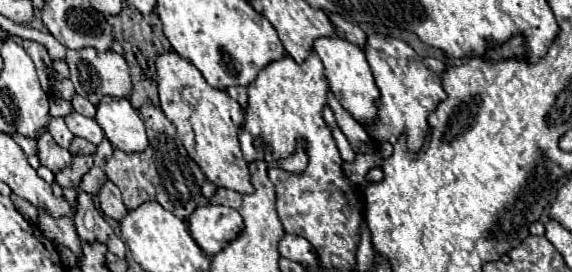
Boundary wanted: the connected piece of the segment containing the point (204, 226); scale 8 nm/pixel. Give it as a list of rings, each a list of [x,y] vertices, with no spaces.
[[[213,204],[197,208],[187,222],[193,240],[207,256],[213,256],[225,248],[243,226],[243,218],[237,214],[237,210]]]

